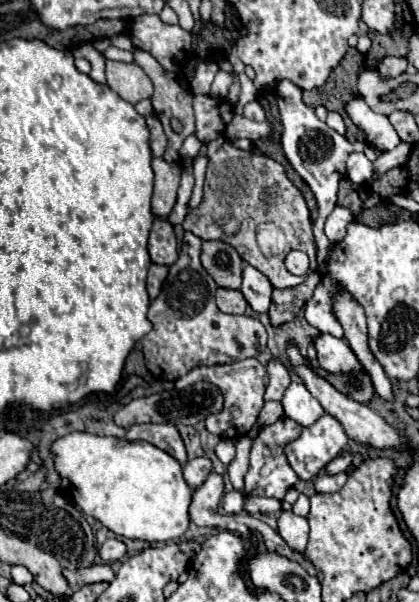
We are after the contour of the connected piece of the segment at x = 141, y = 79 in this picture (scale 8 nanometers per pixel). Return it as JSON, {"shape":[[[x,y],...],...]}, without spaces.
{"shape":[[[106,61],[106,79],[108,87],[128,103],[152,97],[152,81],[136,63]]]}

